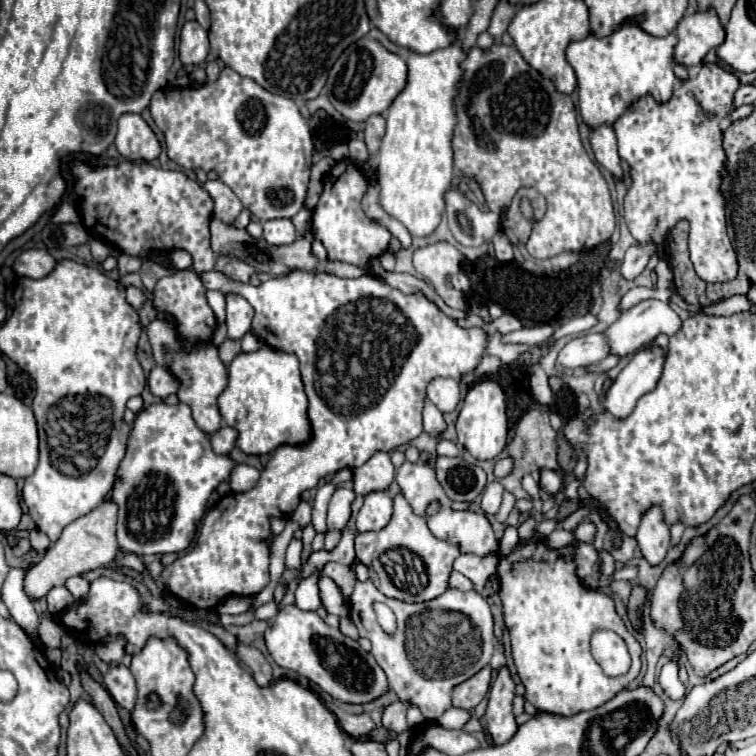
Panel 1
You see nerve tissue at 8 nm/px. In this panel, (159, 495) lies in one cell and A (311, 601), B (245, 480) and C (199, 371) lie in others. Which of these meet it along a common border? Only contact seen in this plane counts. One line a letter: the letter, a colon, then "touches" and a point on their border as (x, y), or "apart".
A: apart
B: touches (230, 472)
C: touches (194, 419)

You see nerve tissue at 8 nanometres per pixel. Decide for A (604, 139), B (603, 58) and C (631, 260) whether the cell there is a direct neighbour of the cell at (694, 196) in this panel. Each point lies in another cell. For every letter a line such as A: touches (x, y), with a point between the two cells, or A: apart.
A: touches (617, 145)
B: touches (652, 97)
C: touches (648, 241)

